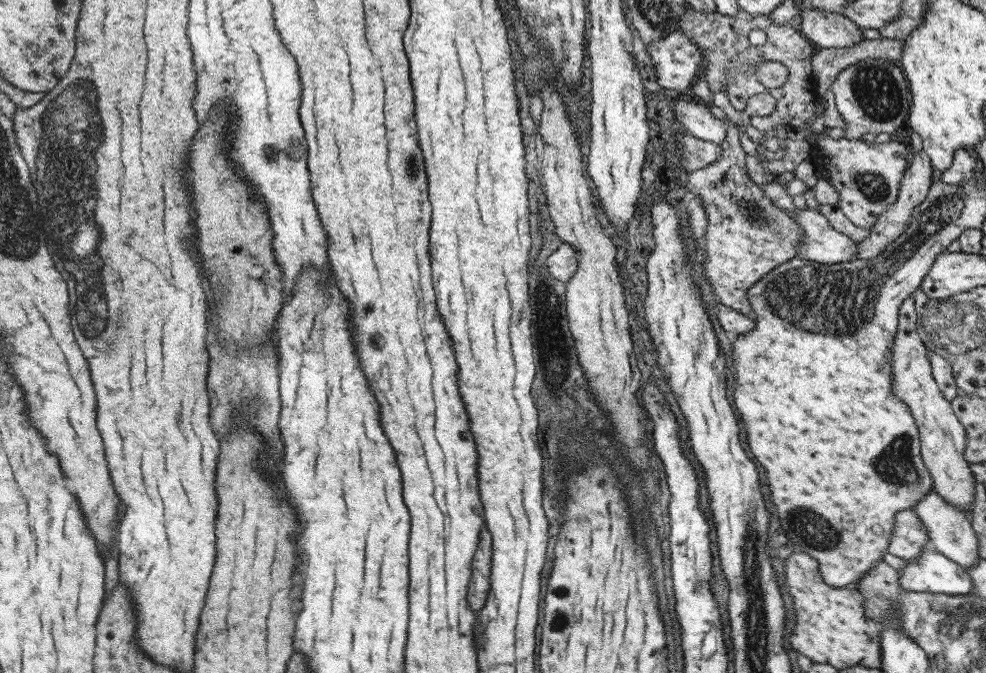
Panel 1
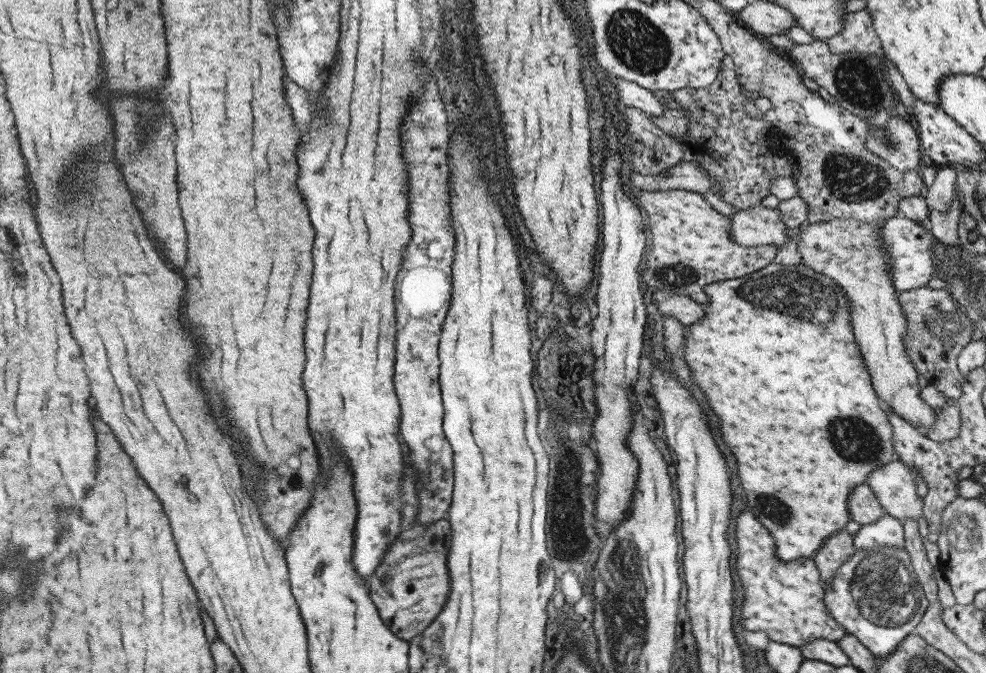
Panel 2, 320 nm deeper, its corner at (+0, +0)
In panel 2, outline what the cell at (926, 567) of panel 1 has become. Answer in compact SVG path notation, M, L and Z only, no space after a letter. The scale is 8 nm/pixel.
M881 513L881 518L871 524L861 525L852 536L855 549L871 550L875 547L899 547L904 549L904 532L901 521L890 514Z

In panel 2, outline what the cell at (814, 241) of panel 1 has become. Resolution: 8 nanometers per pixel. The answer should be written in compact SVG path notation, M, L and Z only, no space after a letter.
M755 206L738 209L730 216L729 236L739 247L769 245L780 248L785 243L794 246L793 237L786 238L787 228L776 208Z

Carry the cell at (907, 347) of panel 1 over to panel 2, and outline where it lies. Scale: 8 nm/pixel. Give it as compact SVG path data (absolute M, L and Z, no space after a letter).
M835 218L827 222L801 225L800 232L793 236L793 245L801 257L801 265L823 275L837 285L849 302L851 329L858 351L862 356L875 395L882 404L905 419L914 429L924 435L933 424L936 415L919 399L917 376L904 349L905 315L899 307L889 277L887 248L880 238L880 228L885 219L874 222L859 222L853 218Z

